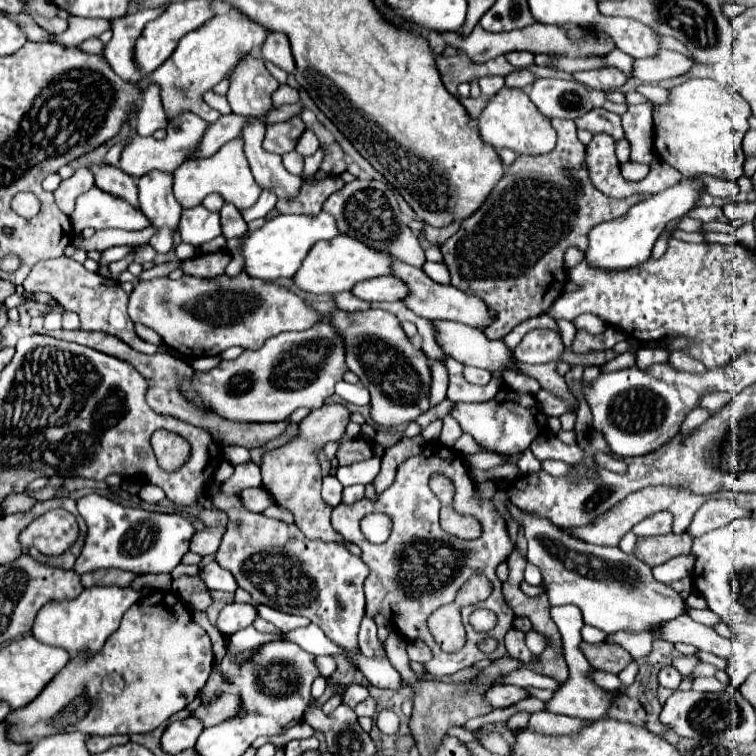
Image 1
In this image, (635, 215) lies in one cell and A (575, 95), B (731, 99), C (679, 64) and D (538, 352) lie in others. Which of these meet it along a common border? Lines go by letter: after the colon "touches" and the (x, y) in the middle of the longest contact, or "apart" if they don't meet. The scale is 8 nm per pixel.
A: apart
B: touches (689, 177)
C: apart
D: apart

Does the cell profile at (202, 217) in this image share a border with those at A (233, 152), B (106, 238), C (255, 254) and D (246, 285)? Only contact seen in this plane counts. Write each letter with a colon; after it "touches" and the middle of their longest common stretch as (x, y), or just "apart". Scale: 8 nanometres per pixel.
A: touches (191, 207)
B: apart
C: apart
D: apart

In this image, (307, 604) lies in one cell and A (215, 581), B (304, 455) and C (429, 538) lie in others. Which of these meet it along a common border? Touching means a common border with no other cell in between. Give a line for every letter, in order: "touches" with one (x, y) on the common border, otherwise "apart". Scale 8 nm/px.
A: touches (228, 571)
B: touches (313, 538)
C: touches (364, 582)

